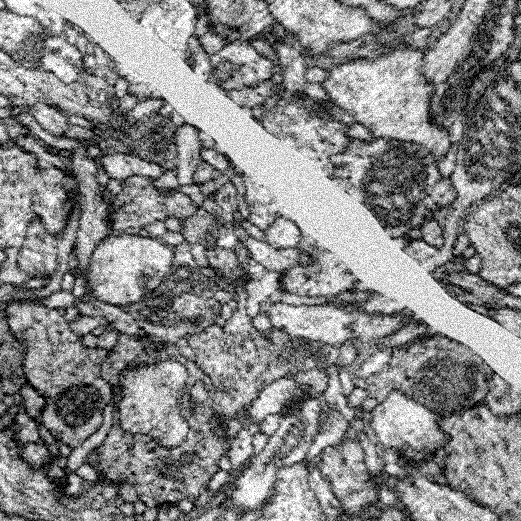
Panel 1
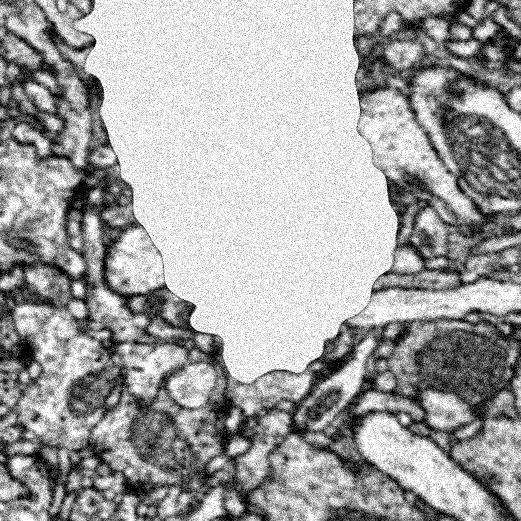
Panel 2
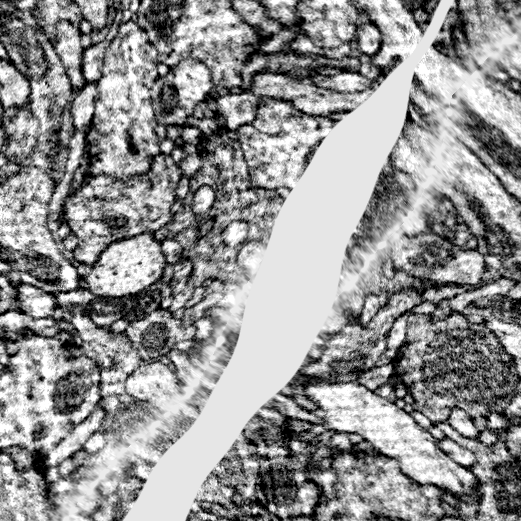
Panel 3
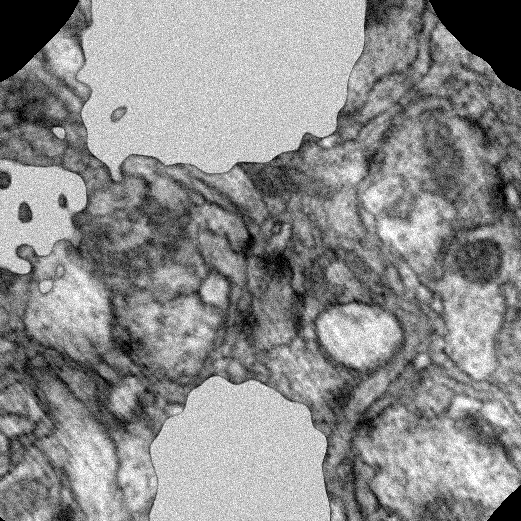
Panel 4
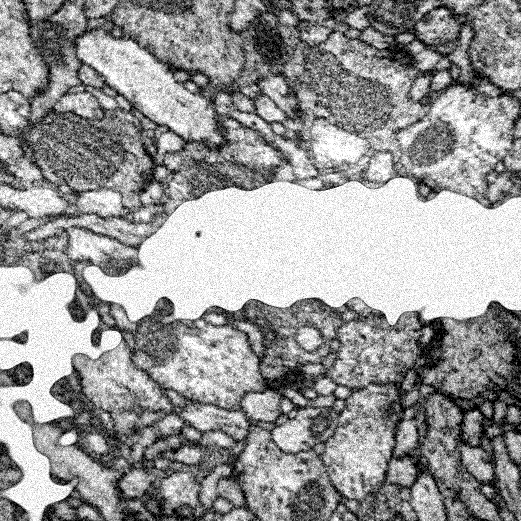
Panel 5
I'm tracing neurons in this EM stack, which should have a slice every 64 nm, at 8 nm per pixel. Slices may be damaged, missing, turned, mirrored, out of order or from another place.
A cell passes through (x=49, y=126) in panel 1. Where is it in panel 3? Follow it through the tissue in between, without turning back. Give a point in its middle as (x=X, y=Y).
(x=14, y=88)

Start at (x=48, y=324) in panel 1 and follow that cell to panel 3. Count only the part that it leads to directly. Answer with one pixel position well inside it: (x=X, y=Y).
(x=47, y=390)

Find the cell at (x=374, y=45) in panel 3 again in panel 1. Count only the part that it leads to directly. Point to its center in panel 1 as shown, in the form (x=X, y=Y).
(x=430, y=12)

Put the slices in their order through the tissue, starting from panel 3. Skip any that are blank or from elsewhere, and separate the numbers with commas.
3, 5, 2, 4, 1

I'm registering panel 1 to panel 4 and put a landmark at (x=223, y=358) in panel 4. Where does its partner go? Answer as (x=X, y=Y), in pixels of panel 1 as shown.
(x=229, y=181)

